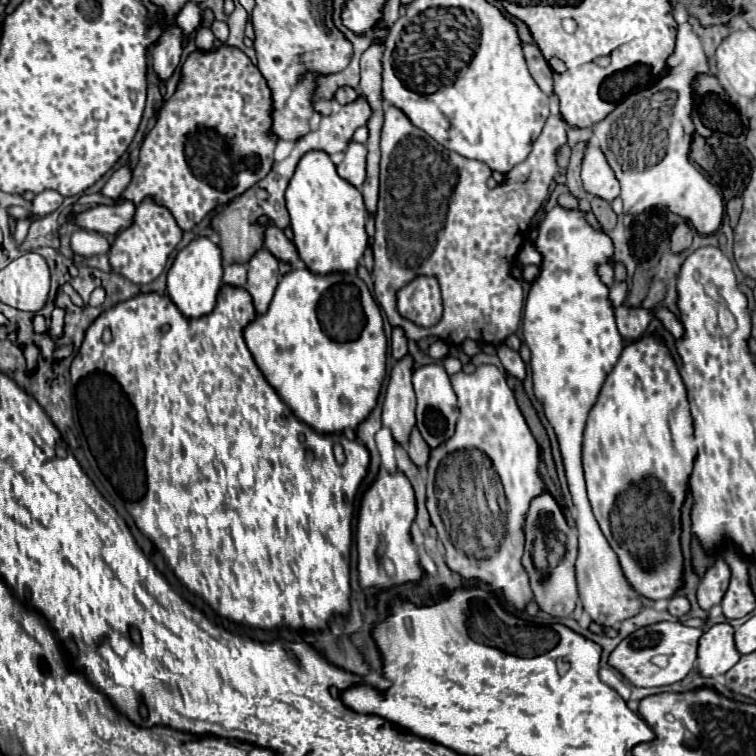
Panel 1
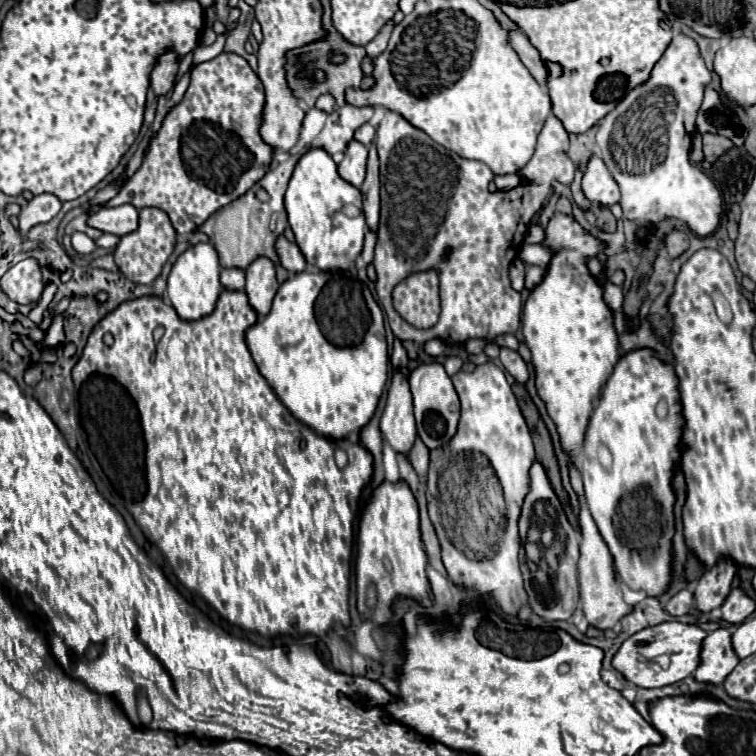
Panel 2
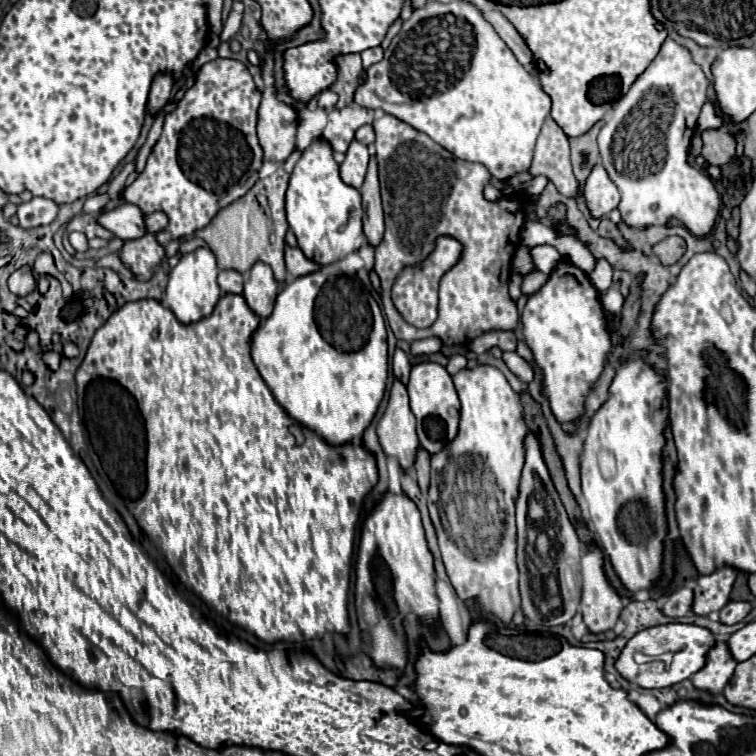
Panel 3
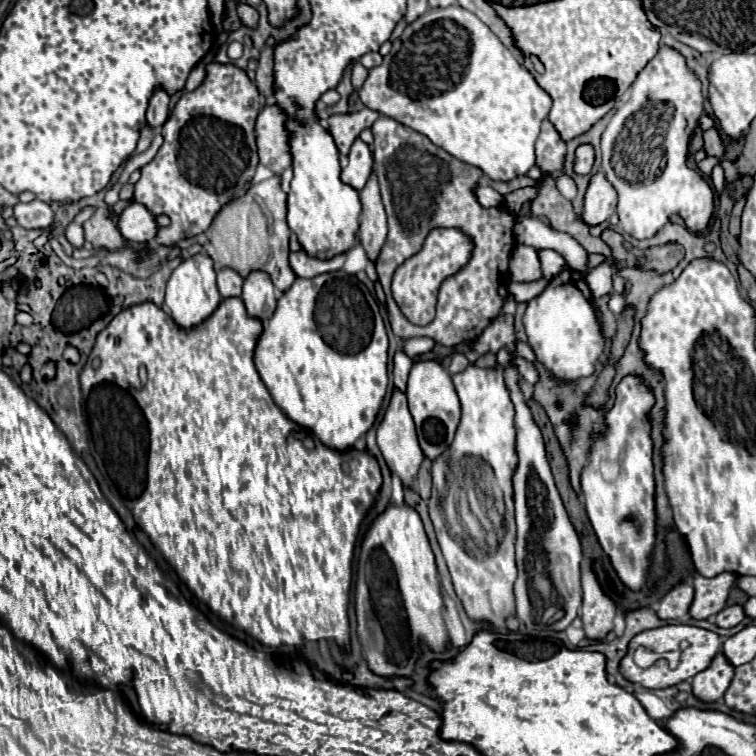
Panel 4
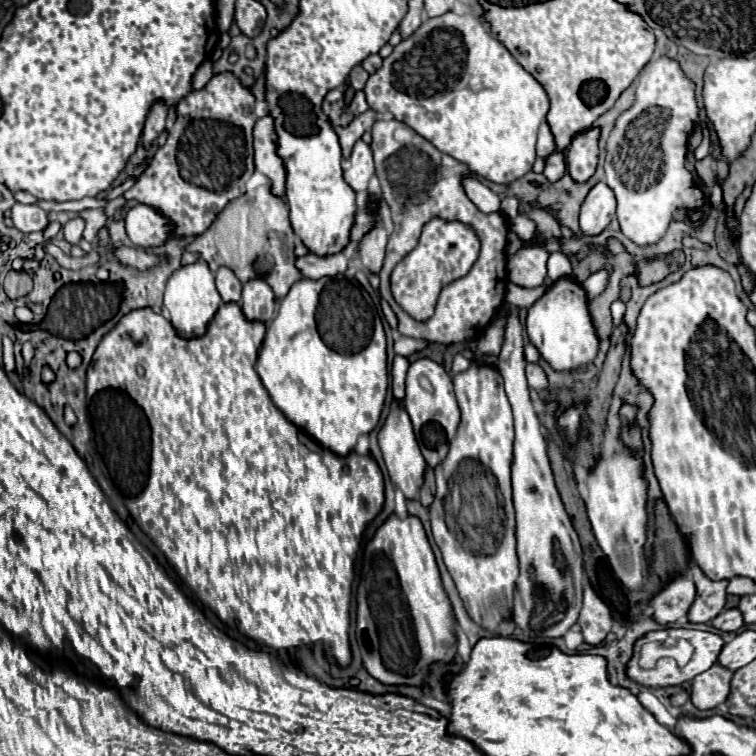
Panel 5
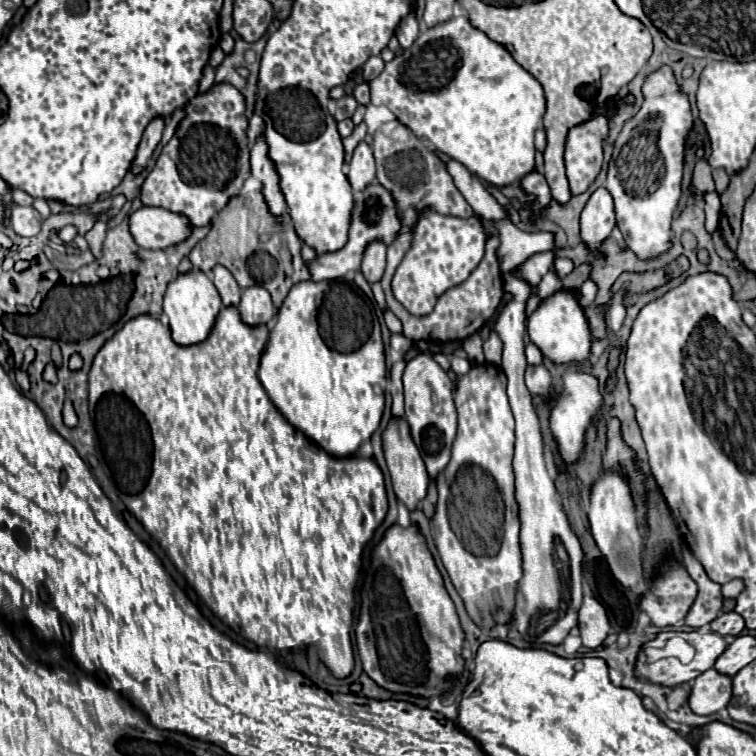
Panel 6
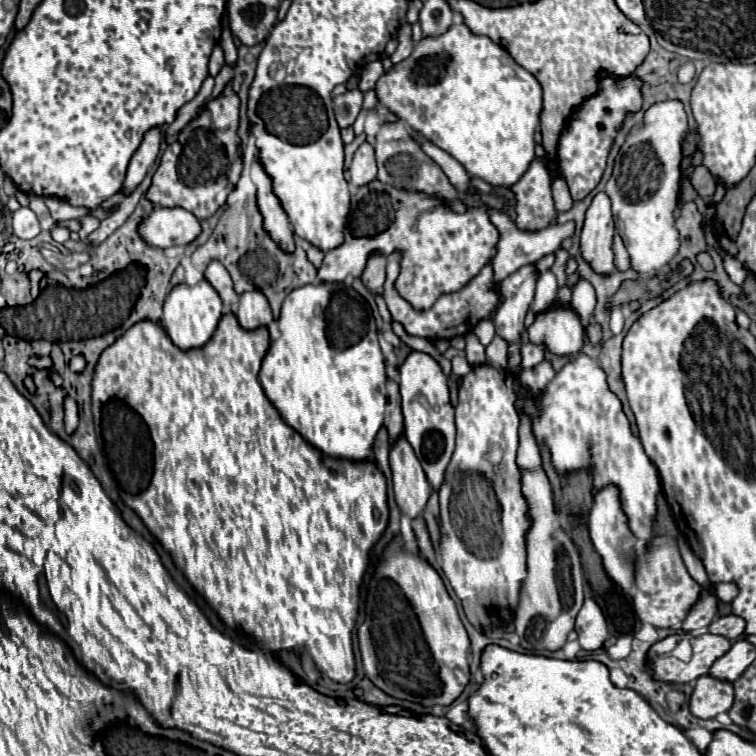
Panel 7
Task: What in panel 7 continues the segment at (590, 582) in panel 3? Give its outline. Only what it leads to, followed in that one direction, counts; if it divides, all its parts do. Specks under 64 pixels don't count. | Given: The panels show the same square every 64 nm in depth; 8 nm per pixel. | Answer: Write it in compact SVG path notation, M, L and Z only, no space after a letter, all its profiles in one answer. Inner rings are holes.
M586 596L584 606L576 616L574 630L578 632L580 646L588 652L600 650L604 640L608 638L608 626L604 616L602 616L602 610L598 608L598 604L590 596Z

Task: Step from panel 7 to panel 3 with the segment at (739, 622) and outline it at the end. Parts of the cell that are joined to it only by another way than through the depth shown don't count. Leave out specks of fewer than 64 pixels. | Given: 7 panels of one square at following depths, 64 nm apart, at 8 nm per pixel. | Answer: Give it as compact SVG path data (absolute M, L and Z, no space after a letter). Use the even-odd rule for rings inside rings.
M728 602L722 610L720 610L720 622L722 624L738 624L744 620L744 616L752 610L752 606L748 602Z

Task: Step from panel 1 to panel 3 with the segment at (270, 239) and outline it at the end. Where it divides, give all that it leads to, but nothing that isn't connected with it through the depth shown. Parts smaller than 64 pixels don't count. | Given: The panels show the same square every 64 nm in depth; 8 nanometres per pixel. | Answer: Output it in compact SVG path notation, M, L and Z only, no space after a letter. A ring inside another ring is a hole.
M286 248L286 268L292 278L308 276L308 274L320 270L320 266L316 262L308 260L300 248Z

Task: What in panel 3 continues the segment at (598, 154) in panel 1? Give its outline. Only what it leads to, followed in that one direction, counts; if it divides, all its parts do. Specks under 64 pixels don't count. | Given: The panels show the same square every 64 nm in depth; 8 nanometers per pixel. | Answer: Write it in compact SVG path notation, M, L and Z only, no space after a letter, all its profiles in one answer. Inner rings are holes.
M598 164L590 172L586 186L584 186L584 200L588 204L588 210L592 218L604 218L608 216L620 202L620 192L614 186L614 182L608 178L606 170Z

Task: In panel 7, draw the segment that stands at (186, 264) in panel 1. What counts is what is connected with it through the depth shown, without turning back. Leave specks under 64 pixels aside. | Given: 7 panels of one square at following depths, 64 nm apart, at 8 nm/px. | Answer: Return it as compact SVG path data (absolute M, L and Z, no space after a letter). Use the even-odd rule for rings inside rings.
M200 280L194 288L188 288L186 284L178 284L176 288L170 290L164 302L164 328L170 340L180 350L202 348L212 338L220 316L222 316L222 300L206 280Z

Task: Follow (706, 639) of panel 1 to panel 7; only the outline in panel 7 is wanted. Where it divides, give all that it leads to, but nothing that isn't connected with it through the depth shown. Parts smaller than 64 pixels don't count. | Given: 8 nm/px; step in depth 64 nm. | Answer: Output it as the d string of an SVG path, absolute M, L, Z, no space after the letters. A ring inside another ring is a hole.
M700 676L690 698L690 712L696 718L716 718L728 712L732 702L734 690L730 682L716 682L712 676Z

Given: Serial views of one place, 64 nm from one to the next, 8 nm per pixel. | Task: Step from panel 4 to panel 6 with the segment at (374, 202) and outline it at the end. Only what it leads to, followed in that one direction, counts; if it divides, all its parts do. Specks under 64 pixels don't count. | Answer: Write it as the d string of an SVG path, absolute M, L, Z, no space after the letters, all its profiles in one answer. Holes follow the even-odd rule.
M372 242L364 252L362 274L370 284L374 284L382 280L384 268L386 268L386 246L382 242Z

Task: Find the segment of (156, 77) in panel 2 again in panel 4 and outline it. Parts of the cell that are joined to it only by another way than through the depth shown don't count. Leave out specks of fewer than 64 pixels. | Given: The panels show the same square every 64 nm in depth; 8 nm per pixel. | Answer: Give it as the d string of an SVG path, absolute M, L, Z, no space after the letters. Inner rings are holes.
M156 90L156 94L150 98L150 106L146 112L146 122L150 128L162 128L168 120L168 104L170 96L164 94L164 90Z

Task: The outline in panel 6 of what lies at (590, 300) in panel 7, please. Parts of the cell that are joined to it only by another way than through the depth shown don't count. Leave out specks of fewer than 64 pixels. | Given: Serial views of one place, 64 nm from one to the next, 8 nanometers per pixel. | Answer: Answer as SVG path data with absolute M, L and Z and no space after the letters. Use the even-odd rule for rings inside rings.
M586 280L578 290L576 290L576 296L578 296L578 302L584 310L588 310L592 304L594 304L594 298L596 298L596 284L592 280Z

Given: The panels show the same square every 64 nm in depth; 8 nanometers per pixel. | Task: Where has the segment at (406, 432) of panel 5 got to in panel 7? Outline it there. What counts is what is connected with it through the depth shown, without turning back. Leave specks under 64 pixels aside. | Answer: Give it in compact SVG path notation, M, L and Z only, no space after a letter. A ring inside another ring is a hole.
M400 438L400 442L396 442L396 446L390 448L390 468L394 496L400 512L410 518L418 518L424 512L426 502L430 498L430 486L406 438Z

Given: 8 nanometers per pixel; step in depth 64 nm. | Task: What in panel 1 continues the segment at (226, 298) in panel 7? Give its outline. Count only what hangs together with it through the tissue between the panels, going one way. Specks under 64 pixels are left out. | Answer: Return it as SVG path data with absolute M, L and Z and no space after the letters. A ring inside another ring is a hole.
M230 264L224 268L224 276L222 276L224 284L230 286L246 286L246 266L244 264Z

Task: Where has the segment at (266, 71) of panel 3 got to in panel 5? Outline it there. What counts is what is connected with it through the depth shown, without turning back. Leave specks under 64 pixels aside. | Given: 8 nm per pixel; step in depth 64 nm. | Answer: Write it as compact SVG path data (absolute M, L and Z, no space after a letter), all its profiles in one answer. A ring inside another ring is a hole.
M268 116L254 126L254 166L272 182L272 194L284 198L284 166L276 158L276 134L272 134L272 118Z

